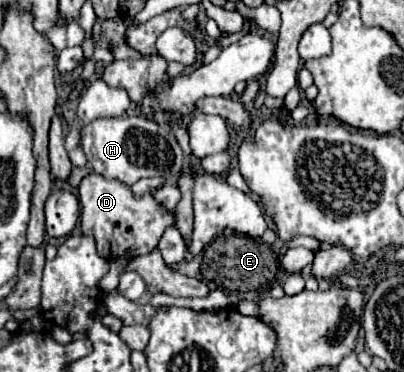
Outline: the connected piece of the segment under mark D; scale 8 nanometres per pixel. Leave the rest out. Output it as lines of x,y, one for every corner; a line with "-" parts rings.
88,173
80,187
80,225
82,233
90,233
98,241
98,253
106,259
120,257
126,249
134,249
138,255
150,253
166,227
174,225
172,213
162,213
160,205
154,201
152,193
144,193
142,197
134,197
132,189
116,179
106,179
98,173

